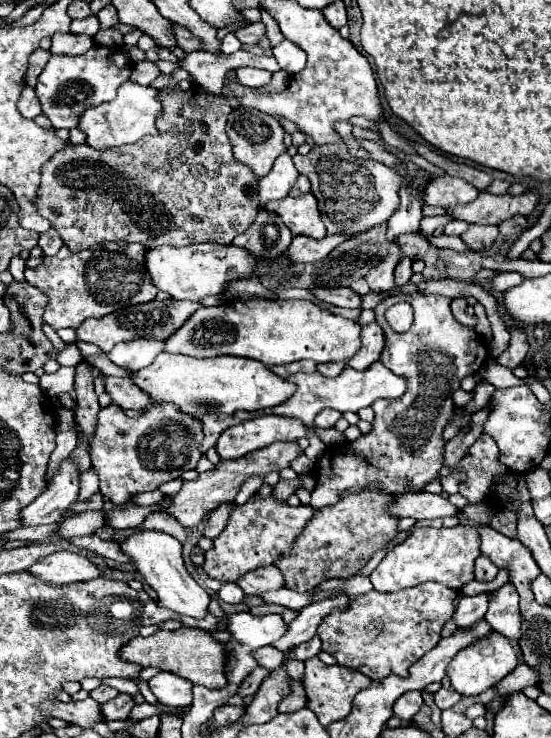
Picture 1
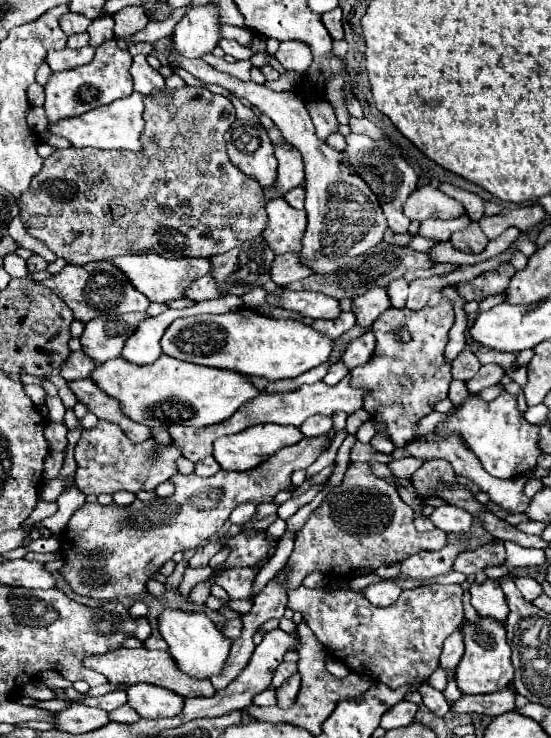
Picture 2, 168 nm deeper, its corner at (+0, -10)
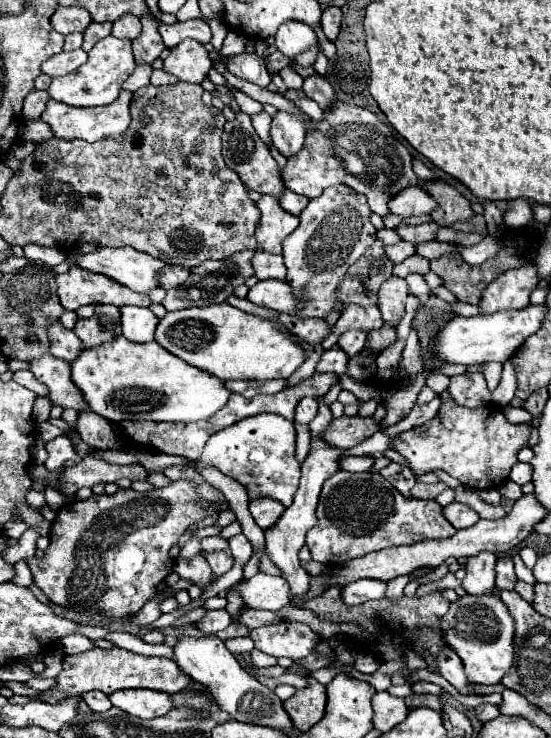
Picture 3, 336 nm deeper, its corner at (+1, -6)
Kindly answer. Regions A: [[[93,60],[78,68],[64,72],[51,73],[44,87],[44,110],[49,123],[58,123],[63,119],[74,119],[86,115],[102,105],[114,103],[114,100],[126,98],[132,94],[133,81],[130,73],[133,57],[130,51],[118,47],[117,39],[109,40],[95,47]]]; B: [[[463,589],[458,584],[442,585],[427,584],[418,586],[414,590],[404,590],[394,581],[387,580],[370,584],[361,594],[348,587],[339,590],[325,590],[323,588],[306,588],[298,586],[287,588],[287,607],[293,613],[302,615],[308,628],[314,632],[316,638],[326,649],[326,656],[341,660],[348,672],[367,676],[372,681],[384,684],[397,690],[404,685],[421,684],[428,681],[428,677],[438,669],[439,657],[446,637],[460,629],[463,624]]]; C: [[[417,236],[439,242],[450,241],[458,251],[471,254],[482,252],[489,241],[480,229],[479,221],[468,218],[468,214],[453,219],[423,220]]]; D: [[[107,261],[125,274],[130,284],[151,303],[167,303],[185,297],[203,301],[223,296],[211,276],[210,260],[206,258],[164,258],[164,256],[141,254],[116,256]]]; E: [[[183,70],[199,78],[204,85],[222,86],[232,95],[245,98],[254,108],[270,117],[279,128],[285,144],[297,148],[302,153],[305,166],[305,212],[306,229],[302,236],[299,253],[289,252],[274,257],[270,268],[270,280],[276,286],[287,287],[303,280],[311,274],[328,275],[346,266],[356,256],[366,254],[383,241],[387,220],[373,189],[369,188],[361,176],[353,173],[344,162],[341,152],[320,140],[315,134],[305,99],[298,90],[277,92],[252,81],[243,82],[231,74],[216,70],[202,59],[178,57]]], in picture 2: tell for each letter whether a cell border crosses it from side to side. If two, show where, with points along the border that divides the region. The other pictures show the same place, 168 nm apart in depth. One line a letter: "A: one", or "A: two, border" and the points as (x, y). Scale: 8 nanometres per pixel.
A: one
B: two, border (402, 590), (396, 599), (386, 606), (376, 606), (370, 603), (362, 593)
C: two, border (470, 219), (468, 225), (460, 230), (456, 230), (449, 237), (449, 240)
D: two, border (210, 275), (200, 275), (195, 279), (185, 289), (185, 296)
E: two, border (299, 253), (298, 260), (311, 273)

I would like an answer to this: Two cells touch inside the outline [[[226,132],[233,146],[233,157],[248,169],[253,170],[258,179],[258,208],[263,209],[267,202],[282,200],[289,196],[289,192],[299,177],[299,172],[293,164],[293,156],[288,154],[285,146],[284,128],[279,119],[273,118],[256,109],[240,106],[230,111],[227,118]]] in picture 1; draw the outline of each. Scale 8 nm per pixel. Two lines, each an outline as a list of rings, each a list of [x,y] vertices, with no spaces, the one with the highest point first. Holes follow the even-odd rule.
[[[240,106],[231,110],[225,130],[233,146],[234,160],[248,166],[248,169],[253,170],[258,177],[266,176],[272,170],[274,161],[287,152],[283,142],[286,132],[280,125],[279,119],[256,109]]]
[[[288,151],[281,154],[274,161],[272,170],[266,176],[258,179],[258,208],[263,209],[267,202],[282,200],[289,196],[289,192],[298,177],[299,172],[293,164],[293,156],[290,156]]]

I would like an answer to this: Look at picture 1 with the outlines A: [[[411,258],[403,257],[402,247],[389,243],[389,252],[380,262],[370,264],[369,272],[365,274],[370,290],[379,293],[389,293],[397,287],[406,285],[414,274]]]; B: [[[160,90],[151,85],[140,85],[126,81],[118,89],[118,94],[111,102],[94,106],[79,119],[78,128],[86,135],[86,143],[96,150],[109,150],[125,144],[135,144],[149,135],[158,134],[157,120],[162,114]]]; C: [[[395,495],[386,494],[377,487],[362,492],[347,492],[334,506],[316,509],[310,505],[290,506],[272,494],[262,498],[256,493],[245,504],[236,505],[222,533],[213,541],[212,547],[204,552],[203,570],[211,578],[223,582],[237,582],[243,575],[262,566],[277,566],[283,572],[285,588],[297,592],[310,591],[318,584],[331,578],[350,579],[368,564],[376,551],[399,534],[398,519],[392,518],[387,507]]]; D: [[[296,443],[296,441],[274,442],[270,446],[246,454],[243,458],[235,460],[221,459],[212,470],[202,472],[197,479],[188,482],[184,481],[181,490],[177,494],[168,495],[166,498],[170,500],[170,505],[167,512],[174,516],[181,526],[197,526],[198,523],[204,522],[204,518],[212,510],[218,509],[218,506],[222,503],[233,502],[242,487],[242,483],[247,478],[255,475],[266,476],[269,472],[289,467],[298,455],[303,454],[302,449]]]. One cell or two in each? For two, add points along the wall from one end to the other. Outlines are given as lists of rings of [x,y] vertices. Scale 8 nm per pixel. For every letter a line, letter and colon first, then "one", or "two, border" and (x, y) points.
A: two, border (402, 256), (394, 268), (396, 287)
B: one
C: two, border (317, 509), (292, 542), (293, 547), (290, 553), (284, 554), (273, 565)
D: one

